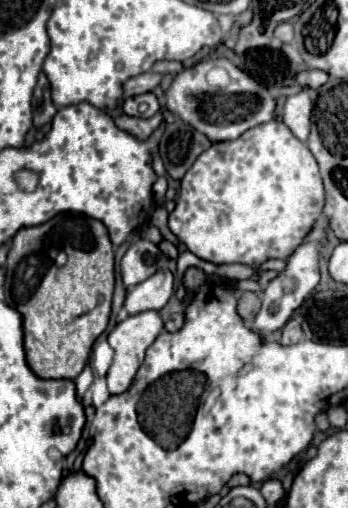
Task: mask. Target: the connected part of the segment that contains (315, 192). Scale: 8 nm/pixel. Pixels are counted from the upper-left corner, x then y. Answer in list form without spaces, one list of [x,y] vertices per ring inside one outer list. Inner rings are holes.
[[[273,120],[273,122],[261,124],[261,126],[255,126],[255,128],[247,130],[247,132],[243,132],[235,140],[211,144],[211,148],[205,150],[195,160],[195,164],[187,170],[187,174],[181,180],[181,188],[179,188],[175,210],[169,214],[169,228],[201,260],[209,260],[209,262],[213,262],[217,266],[221,266],[221,264],[233,264],[233,262],[249,264],[249,266],[259,266],[261,262],[265,262],[269,258],[283,258],[285,260],[287,256],[291,256],[291,252],[303,242],[305,234],[311,230],[311,224],[315,224],[315,220],[319,220],[319,216],[323,212],[323,206],[325,206],[325,192],[323,192],[323,182],[321,182],[319,168],[317,168],[317,160],[311,156],[311,150],[307,148],[307,144],[303,144],[301,140],[297,140],[293,136],[293,132],[281,120]]]

